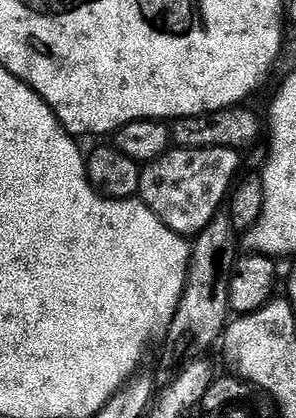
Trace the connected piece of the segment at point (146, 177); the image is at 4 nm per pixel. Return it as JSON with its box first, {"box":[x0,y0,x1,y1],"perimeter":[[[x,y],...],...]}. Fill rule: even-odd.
{"box":[138,147,239,238],"perimeter":[[[171,147],[164,155],[141,166],[138,197],[172,232],[180,237],[193,238],[208,227],[227,204],[232,186],[239,176],[238,157],[239,150],[224,147],[215,149]]]}

